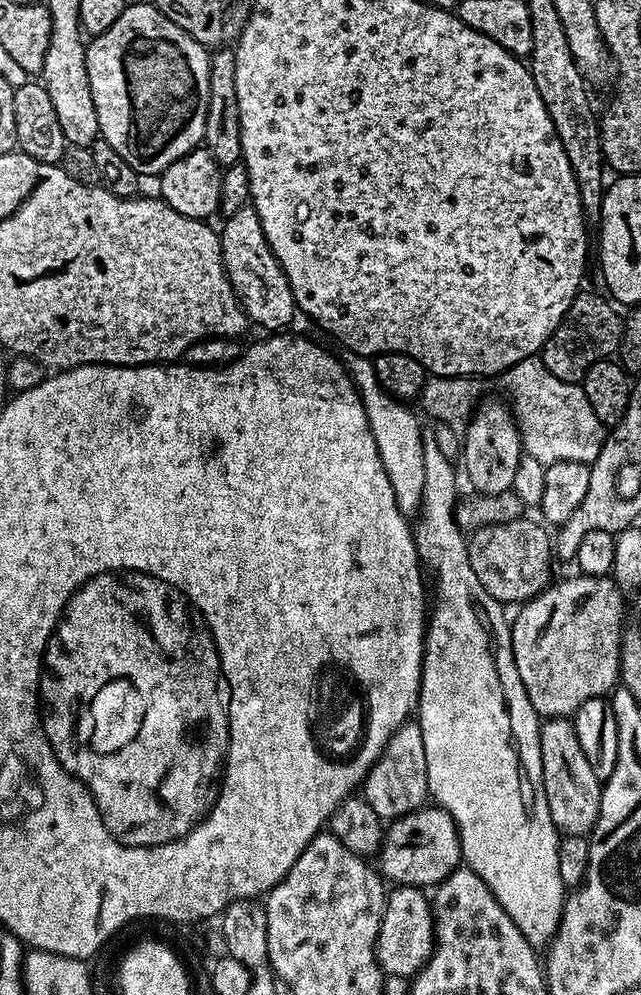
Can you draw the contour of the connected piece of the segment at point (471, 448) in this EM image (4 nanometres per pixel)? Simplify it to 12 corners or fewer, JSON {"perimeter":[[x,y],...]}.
{"perimeter":[[507,403],[475,409],[462,461],[482,496],[511,489],[522,455]]}

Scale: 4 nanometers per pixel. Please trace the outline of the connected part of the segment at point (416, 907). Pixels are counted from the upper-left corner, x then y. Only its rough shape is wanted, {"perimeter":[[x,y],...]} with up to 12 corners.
{"perimeter":[[417,885],[387,893],[376,959],[411,979],[435,948],[435,911]]}

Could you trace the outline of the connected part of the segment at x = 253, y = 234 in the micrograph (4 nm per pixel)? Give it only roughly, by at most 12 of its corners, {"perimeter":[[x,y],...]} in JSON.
{"perimeter":[[255,208],[219,229],[224,269],[253,325],[298,316]]}

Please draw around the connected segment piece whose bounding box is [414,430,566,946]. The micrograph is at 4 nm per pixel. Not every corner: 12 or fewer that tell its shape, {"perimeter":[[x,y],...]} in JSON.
{"perimeter":[[425,431],[418,723],[463,863],[533,946],[566,889],[542,720]]}

